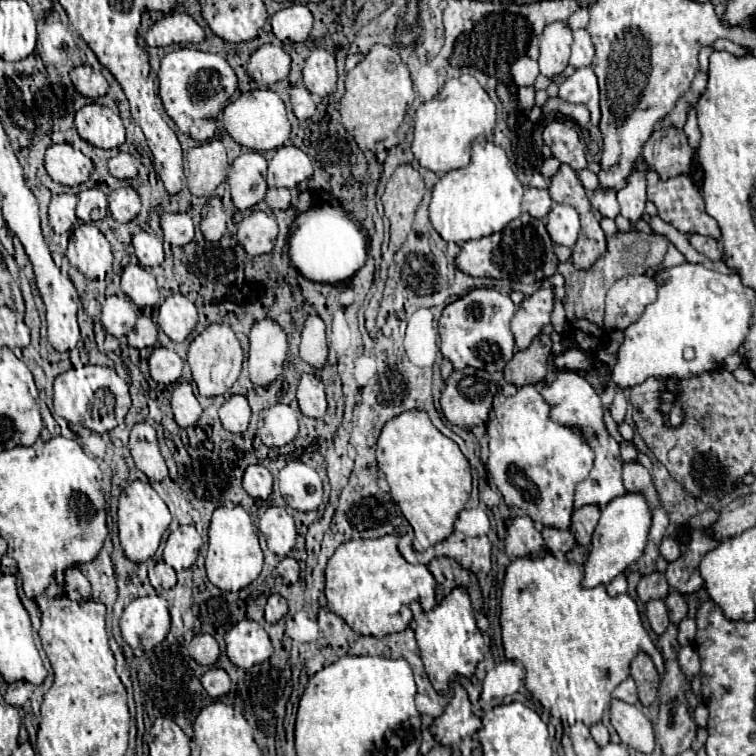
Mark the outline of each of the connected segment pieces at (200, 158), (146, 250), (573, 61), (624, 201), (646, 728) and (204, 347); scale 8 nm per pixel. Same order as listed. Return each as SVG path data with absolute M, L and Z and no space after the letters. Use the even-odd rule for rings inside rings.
M206 141L186 153L188 189L196 197L210 197L226 179L228 157L220 141Z
M138 231L132 239L132 245L134 245L134 253L142 267L156 267L164 261L162 237L150 235L146 231Z
M586 29L574 31L574 45L572 45L572 55L570 55L570 65L572 67L588 67L594 59L594 45Z
M646 169L632 171L626 181L626 187L618 191L618 203L622 207L622 217L626 217L632 225L642 219L646 207Z
M612 699L610 723L620 735L624 745L636 751L642 751L642 753L652 753L654 749L652 723L646 719L646 715L636 705L622 703L620 699Z
M210 325L206 331L202 331L188 349L188 365L192 369L192 377L198 385L198 391L202 397L216 397L230 391L234 381L238 379L242 371L242 347L234 335L234 331L228 325Z

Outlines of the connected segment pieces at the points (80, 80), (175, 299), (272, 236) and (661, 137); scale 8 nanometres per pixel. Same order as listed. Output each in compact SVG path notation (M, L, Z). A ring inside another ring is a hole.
M82 65L82 67L72 69L70 77L72 77L72 83L74 83L76 91L84 97L100 99L108 91L108 81L104 79L104 75L96 73L90 65Z
M180 293L170 295L160 307L158 325L172 341L176 341L176 343L186 341L186 337L198 325L198 313L196 313L194 303L190 303Z
M254 211L238 225L238 241L248 255L270 253L278 237L278 223L264 211Z
M656 127L642 151L646 165L652 167L660 179L688 175L692 155L688 137L678 127Z

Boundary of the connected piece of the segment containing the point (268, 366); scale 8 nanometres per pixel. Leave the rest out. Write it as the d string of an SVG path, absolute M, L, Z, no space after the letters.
M266 317L252 325L248 341L250 341L248 349L250 381L254 385L268 387L274 379L282 375L288 353L286 333L274 319Z

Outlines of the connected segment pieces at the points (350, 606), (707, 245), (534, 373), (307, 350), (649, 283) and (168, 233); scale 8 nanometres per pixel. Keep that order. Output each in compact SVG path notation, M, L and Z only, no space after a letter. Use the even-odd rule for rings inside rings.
M384 535L380 539L352 539L336 549L336 553L328 559L326 567L326 599L328 609L342 617L352 631L360 635L386 637L390 633L404 631L412 621L410 603L417 601L425 611L430 611L436 602L436 581L428 567L424 564L410 565L396 547L396 535Z
M690 235L690 243L692 247L698 251L698 253L704 253L708 259L712 261L720 261L722 259L722 253L718 249L718 243L712 239L712 237L706 237L706 235Z
M536 337L528 349L514 353L510 363L504 367L504 379L508 383L514 383L516 387L538 383L546 375L546 363L548 363L550 349L542 345L542 341ZM510 371L510 377L508 377Z
M310 315L302 329L300 341L300 357L314 369L322 369L328 357L328 343L326 343L326 325L318 315Z
M628 275L616 281L606 295L604 327L608 331L626 329L638 321L644 307L656 299L658 277L656 275Z
M164 213L160 217L164 241L170 245L186 245L194 239L194 223L186 213Z

